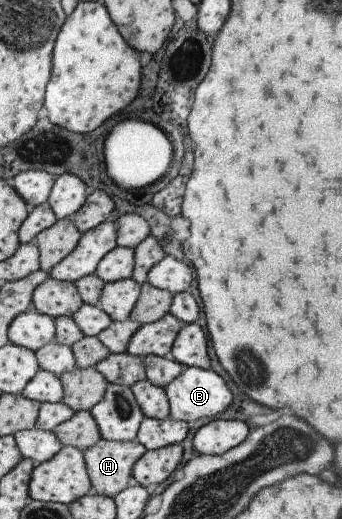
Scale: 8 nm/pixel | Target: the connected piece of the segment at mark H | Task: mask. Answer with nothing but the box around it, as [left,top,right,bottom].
[82,438,146,498]

